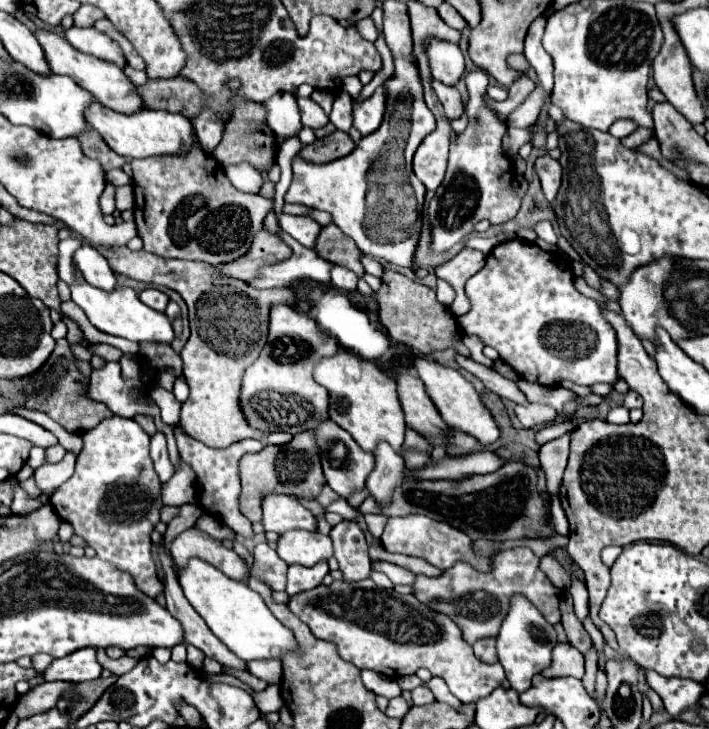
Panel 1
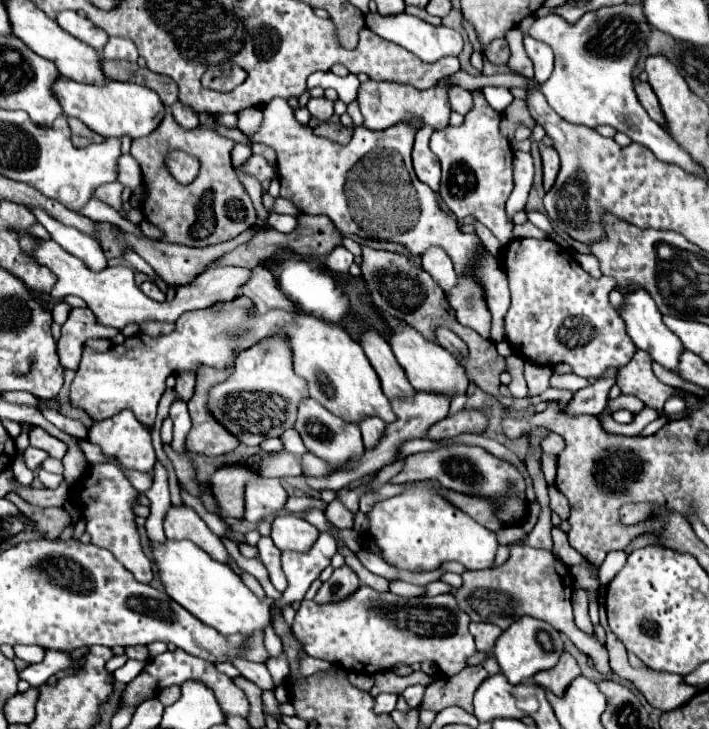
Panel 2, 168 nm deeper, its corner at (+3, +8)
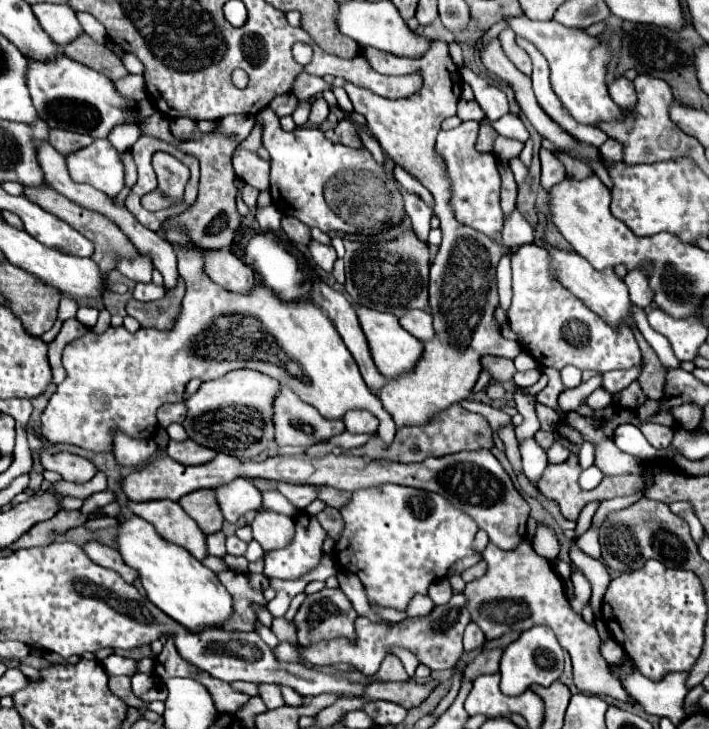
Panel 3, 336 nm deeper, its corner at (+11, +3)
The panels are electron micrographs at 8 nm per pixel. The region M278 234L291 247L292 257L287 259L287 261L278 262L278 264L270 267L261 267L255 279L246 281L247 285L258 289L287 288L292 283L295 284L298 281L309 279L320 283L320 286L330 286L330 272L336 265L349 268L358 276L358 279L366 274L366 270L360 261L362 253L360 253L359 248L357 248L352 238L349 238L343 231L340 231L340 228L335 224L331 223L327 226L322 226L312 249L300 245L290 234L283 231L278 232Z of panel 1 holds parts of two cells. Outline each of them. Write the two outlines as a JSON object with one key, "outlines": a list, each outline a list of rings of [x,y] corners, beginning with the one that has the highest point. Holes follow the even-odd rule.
{"outlines":[[[[335,224],[322,226],[312,251],[316,252],[317,256],[323,260],[349,268],[358,276],[358,279],[366,274],[360,261],[362,253],[360,253],[359,248],[352,238],[340,231],[340,228]]],[[[283,231],[278,234],[291,247],[292,257],[270,267],[261,267],[255,279],[246,281],[247,285],[258,289],[287,288],[292,283],[309,279],[320,286],[330,286],[330,272],[336,265],[317,256],[311,248],[300,245],[290,234]]]]}

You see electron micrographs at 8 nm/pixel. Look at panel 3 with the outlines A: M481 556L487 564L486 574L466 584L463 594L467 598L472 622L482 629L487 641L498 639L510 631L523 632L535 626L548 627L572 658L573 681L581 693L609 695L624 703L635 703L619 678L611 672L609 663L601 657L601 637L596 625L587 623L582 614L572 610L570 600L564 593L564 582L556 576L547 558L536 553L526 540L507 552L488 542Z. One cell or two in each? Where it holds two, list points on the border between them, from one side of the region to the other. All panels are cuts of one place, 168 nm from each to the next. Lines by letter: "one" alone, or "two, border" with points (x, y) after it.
A: one

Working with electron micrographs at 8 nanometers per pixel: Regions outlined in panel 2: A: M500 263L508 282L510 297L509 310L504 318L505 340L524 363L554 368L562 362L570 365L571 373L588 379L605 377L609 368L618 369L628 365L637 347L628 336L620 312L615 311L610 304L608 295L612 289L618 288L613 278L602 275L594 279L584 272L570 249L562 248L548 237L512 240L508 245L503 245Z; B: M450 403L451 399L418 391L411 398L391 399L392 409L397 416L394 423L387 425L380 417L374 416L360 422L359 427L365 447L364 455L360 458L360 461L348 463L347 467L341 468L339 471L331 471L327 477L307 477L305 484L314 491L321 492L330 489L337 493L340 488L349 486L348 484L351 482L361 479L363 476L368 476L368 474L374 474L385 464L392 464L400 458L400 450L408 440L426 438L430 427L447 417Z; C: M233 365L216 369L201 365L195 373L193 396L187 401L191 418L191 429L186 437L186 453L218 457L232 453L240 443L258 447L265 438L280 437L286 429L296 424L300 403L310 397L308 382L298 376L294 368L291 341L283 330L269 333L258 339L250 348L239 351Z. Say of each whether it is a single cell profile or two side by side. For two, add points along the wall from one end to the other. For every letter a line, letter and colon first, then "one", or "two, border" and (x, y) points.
A: one
B: two, border (386, 424), (379, 441), (373, 447), (365, 449)
C: two, border (234, 364), (231, 374), (218, 382), (208, 392), (207, 408), (241, 442)

